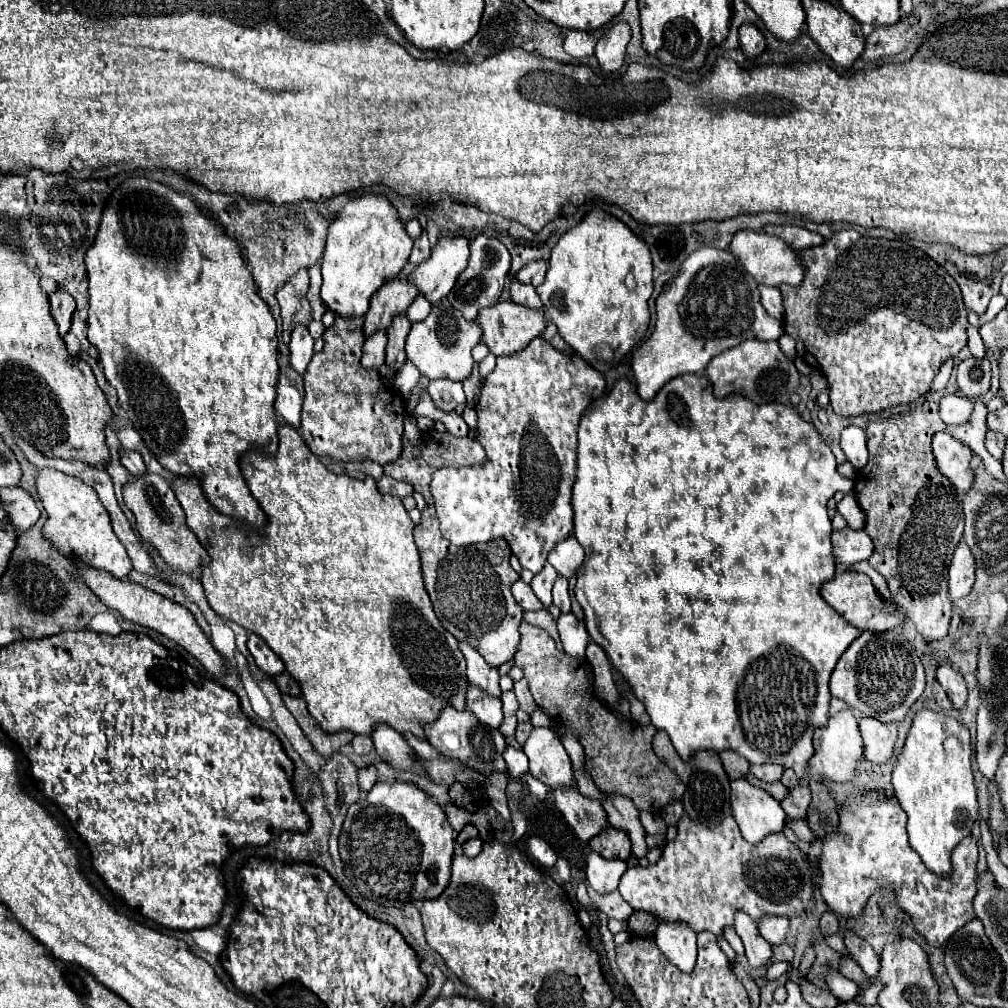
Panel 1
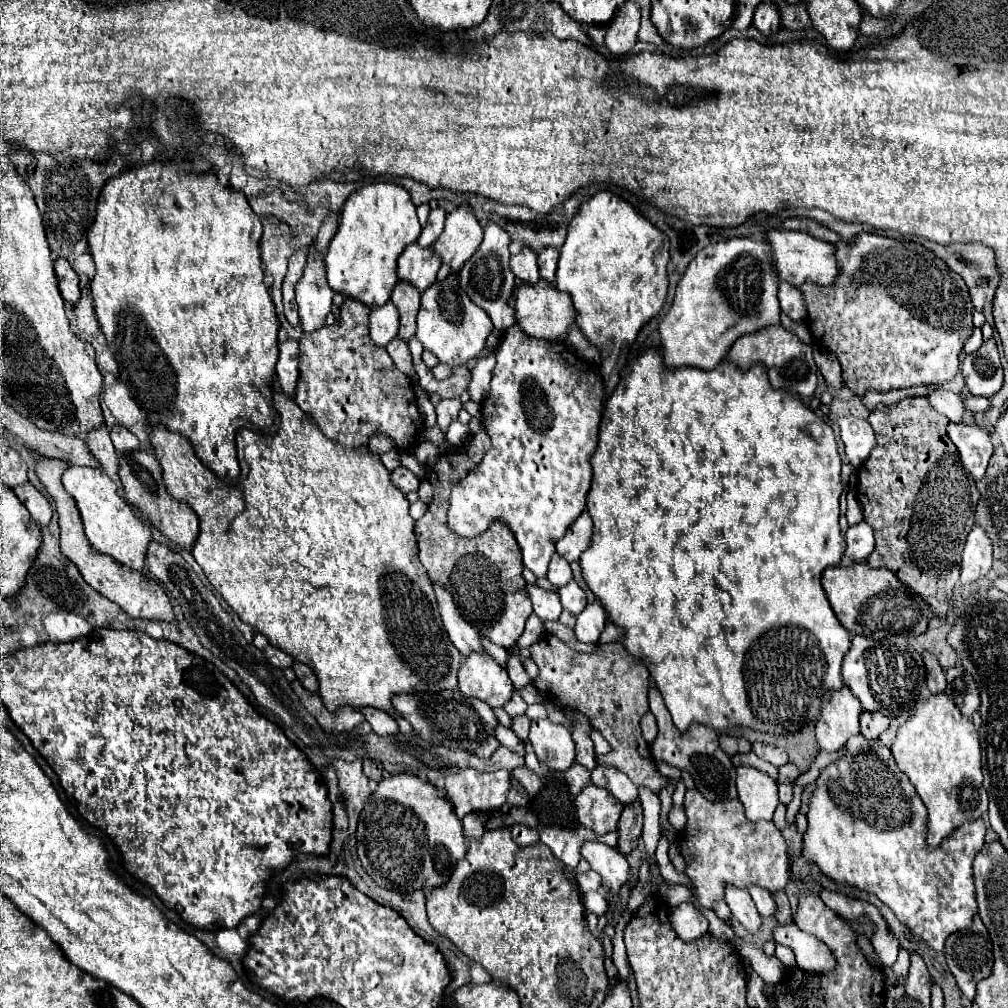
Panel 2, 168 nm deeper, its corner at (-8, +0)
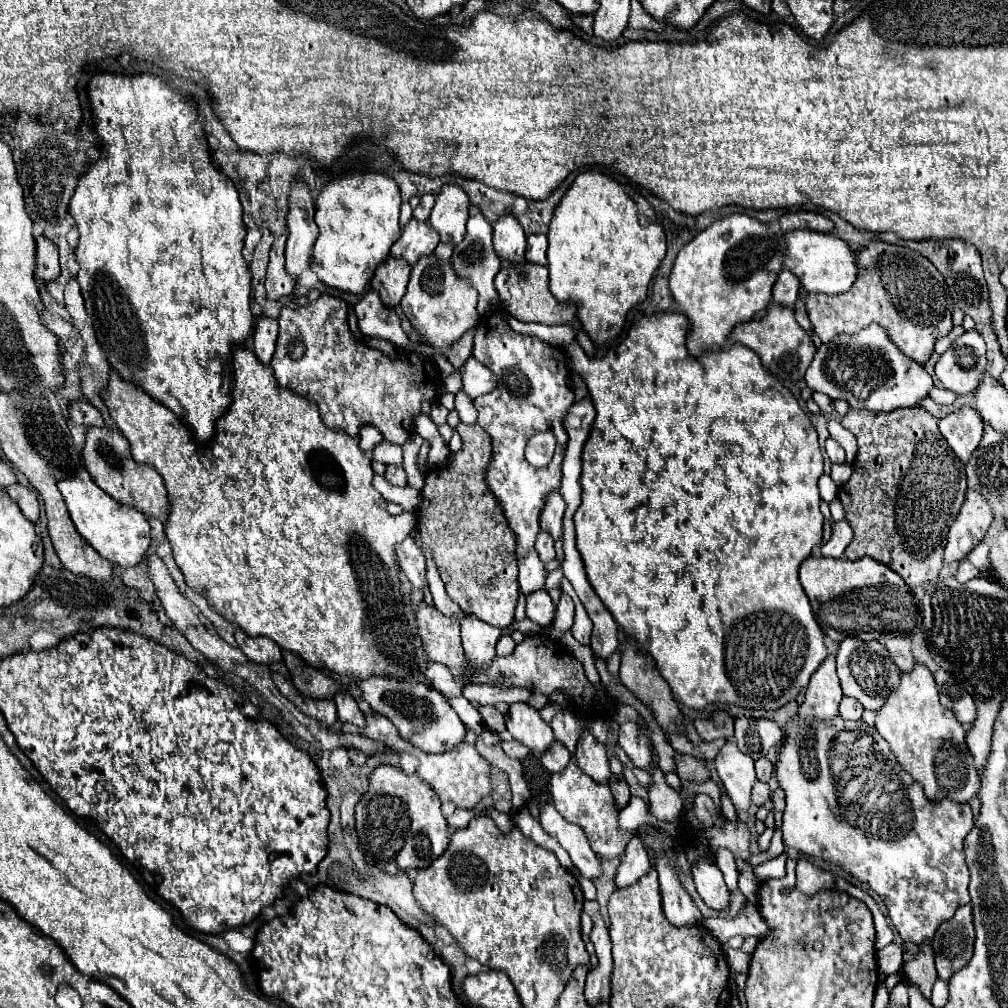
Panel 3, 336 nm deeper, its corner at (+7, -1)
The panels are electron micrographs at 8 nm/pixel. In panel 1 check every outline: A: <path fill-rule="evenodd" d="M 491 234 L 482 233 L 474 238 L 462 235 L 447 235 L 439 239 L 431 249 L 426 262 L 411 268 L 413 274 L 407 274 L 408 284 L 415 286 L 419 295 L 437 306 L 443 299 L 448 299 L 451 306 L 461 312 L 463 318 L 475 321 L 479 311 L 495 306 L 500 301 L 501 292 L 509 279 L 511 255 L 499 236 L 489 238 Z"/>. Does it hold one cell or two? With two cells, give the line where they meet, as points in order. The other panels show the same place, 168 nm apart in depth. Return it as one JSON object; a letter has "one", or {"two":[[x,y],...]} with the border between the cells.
{"A":{"two":[[471,238],[466,266],[456,277],[447,297]]}}

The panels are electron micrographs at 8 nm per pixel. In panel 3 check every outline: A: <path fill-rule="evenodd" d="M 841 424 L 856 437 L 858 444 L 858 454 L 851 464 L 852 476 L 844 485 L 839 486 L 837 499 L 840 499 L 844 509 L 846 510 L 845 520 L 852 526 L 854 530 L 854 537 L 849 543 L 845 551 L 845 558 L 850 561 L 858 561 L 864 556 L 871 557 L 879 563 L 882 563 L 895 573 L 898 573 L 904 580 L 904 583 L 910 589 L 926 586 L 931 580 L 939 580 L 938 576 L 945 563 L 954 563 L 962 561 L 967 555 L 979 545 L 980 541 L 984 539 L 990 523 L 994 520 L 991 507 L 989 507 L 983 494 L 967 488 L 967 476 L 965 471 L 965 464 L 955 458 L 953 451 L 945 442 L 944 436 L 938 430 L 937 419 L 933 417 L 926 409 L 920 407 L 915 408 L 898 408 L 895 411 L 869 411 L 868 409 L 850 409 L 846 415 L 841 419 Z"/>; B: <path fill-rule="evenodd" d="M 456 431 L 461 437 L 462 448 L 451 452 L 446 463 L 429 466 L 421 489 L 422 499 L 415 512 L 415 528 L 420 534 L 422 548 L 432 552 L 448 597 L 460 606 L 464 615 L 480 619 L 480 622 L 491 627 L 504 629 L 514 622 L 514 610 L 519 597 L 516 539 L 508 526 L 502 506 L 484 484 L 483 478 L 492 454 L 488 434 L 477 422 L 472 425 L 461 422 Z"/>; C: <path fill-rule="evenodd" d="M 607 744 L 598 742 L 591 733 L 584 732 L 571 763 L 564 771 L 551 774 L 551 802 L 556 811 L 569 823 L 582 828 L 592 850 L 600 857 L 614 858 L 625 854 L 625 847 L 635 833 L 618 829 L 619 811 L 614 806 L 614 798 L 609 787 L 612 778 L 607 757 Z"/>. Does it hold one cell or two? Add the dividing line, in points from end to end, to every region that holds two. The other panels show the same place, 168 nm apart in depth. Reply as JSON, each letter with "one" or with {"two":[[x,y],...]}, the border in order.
{"A":{"two":[[967,488],[961,507],[948,527],[942,551],[943,563]]},"B":"one","C":{"two":[[573,755],[575,764],[589,778],[599,783],[608,784]]}}

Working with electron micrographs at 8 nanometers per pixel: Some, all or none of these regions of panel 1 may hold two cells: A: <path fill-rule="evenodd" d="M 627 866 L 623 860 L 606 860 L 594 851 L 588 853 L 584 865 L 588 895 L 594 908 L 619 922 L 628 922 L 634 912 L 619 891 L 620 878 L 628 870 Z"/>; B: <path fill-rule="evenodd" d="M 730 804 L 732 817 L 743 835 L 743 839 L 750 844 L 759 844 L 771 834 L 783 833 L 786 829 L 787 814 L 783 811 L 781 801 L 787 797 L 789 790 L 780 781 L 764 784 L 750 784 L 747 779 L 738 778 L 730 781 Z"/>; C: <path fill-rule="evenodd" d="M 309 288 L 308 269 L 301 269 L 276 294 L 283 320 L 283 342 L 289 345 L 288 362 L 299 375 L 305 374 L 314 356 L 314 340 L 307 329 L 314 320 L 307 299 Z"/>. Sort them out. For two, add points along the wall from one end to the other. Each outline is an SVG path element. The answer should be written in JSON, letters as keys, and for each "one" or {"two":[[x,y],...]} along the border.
{"A":{"two":[[588,887],[601,894],[618,890]]},"B":{"two":[[761,785],[763,789],[780,803]]},"C":{"two":[[307,326],[300,322],[291,331],[289,344]]}}

